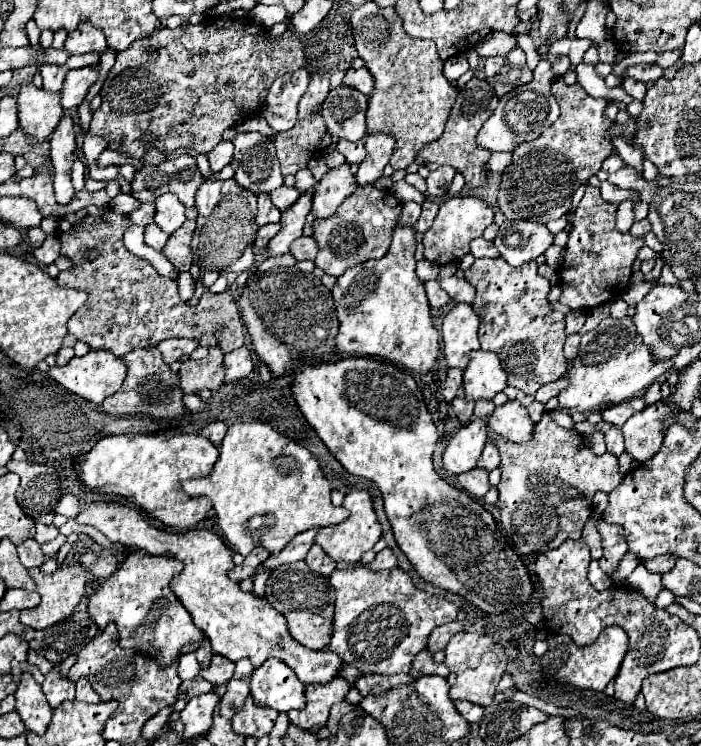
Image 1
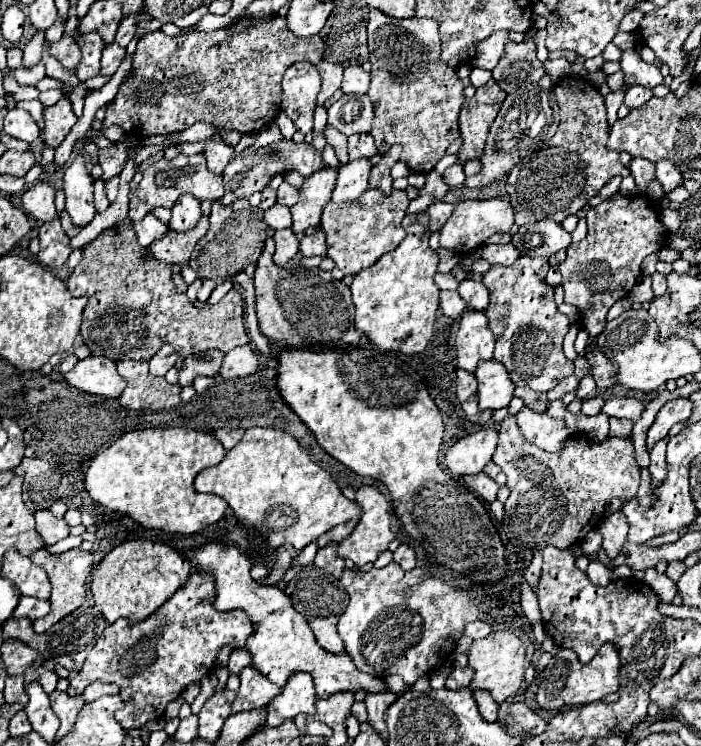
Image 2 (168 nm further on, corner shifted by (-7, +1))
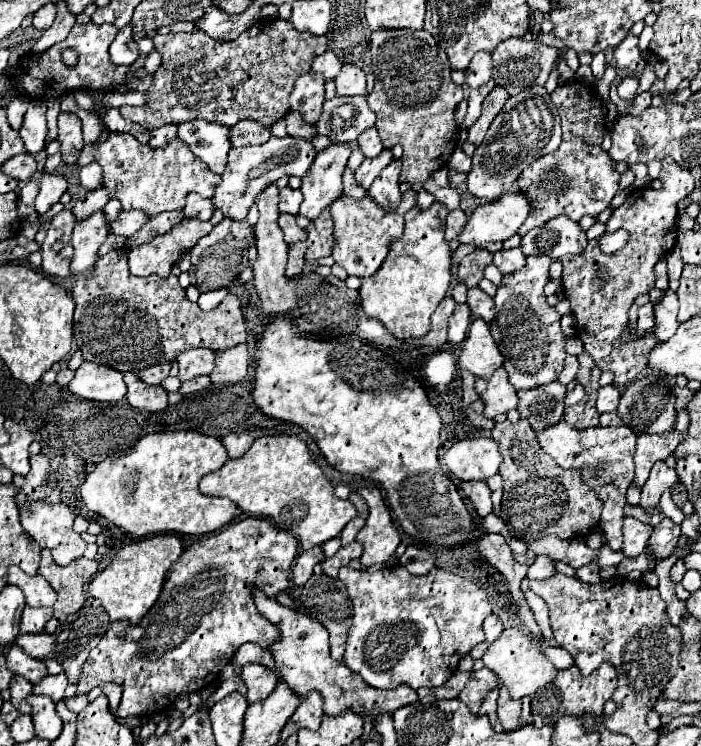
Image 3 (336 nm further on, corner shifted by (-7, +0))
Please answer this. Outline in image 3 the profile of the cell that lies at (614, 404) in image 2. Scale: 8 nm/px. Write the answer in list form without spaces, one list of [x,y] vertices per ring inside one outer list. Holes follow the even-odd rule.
[[[609,384],[609,386],[603,386],[599,388],[599,398],[597,398],[597,410],[603,414],[603,412],[615,412],[617,410],[617,404],[619,404],[619,390]]]

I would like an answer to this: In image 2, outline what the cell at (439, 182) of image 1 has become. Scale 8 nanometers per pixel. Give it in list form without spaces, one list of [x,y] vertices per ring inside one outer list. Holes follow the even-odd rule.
[[[451,165],[445,173],[443,173],[443,179],[445,179],[445,185],[449,189],[453,187],[459,187],[463,181],[465,181],[465,175],[463,175],[463,165]]]

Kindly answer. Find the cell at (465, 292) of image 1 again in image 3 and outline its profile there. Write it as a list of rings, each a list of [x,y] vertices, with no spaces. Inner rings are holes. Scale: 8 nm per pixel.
[[[469,288],[469,294],[467,294],[467,306],[471,308],[471,314],[475,318],[483,318],[487,324],[493,320],[495,316],[495,304],[493,304],[493,298],[487,296],[481,288]]]

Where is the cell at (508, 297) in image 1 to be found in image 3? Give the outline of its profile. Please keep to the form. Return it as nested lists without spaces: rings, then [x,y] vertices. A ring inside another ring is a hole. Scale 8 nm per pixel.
[[[527,256],[527,264],[503,276],[501,286],[495,294],[495,320],[491,322],[491,336],[495,338],[501,354],[505,356],[503,368],[509,374],[511,386],[517,390],[535,388],[559,378],[565,362],[565,336],[559,328],[561,316],[553,306],[547,304],[543,294],[543,286],[549,280],[549,264],[547,256]]]

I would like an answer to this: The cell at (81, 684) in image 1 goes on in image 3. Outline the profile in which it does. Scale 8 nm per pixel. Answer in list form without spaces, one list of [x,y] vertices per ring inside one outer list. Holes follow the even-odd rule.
[[[101,684],[101,686],[97,686],[95,690],[91,690],[87,696],[89,696],[89,700],[95,700],[97,696],[107,696],[109,698],[109,708],[111,708],[111,712],[115,714],[115,718],[119,720],[119,716],[117,716],[117,706],[119,706],[119,700],[121,700],[121,688],[117,686],[117,684]]]

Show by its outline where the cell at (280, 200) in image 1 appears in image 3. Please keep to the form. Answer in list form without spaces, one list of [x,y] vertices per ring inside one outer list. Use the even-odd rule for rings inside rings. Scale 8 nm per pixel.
[[[281,188],[281,202],[279,202],[279,210],[297,216],[301,206],[301,190],[293,190],[293,188]]]

